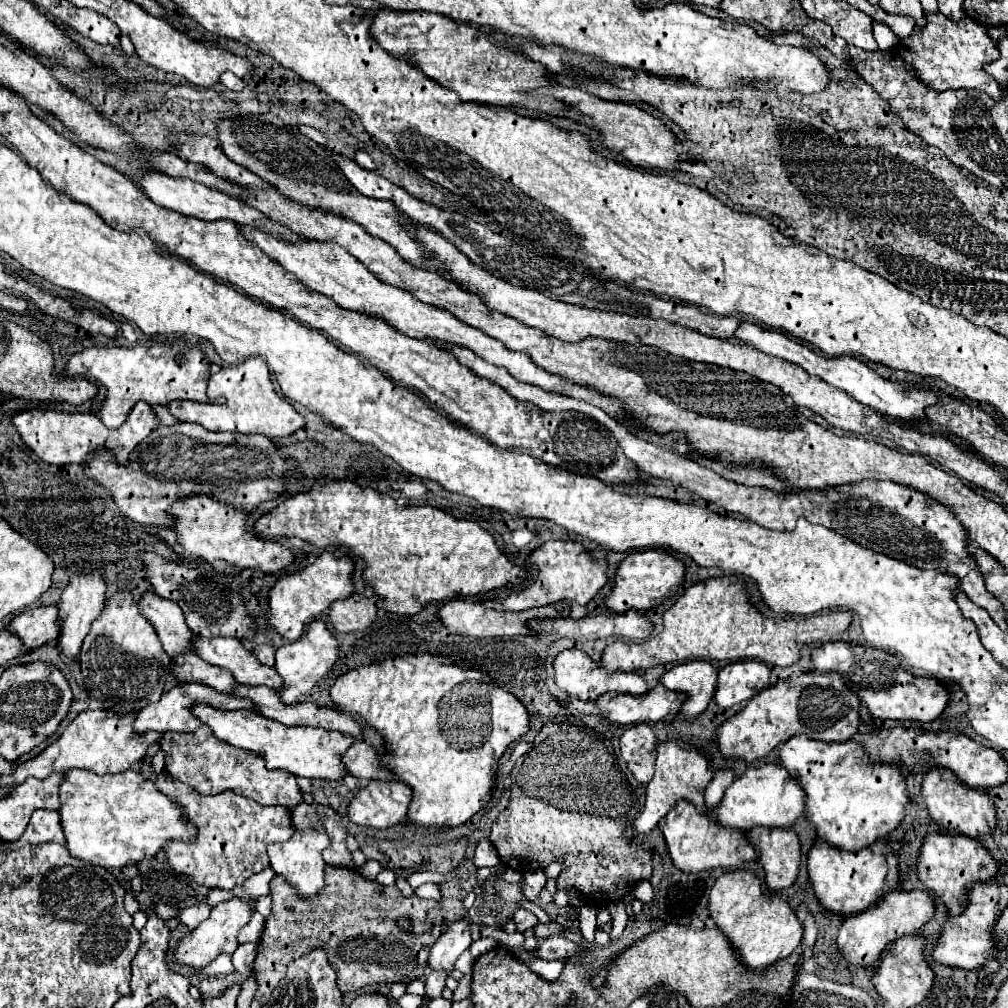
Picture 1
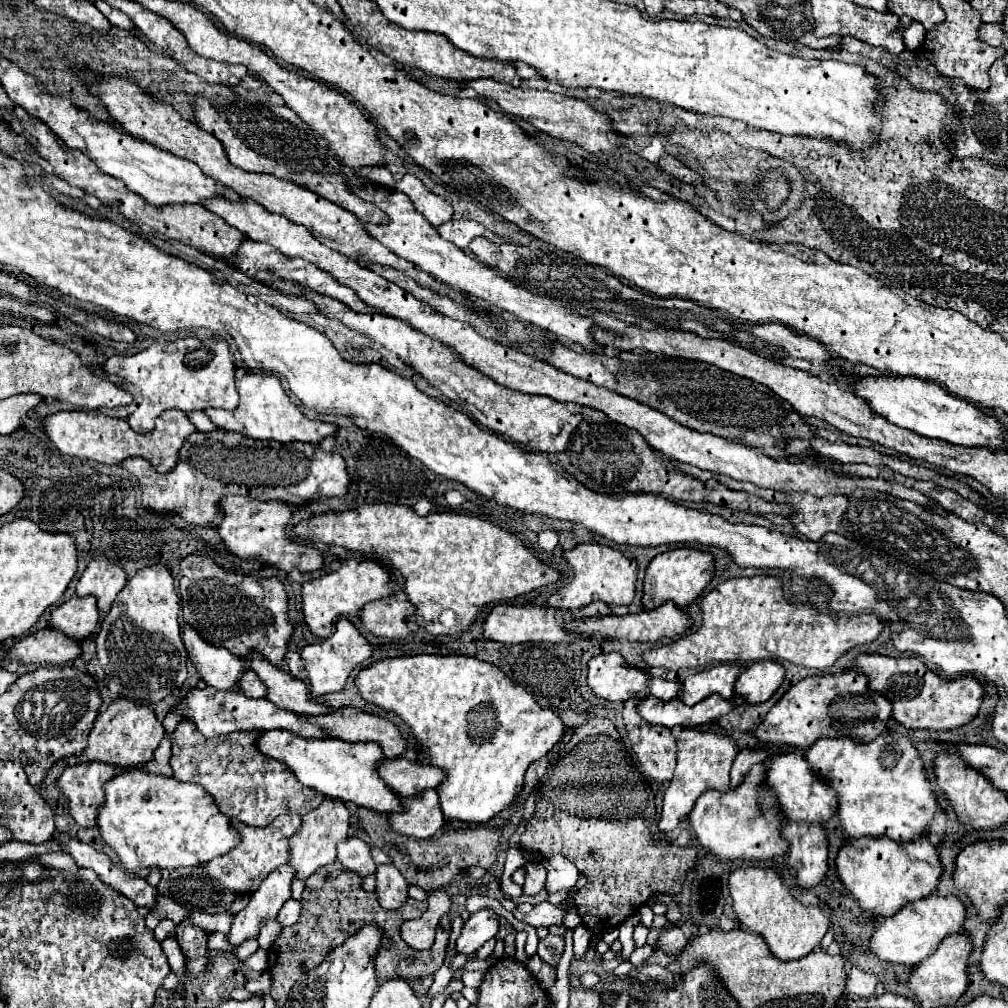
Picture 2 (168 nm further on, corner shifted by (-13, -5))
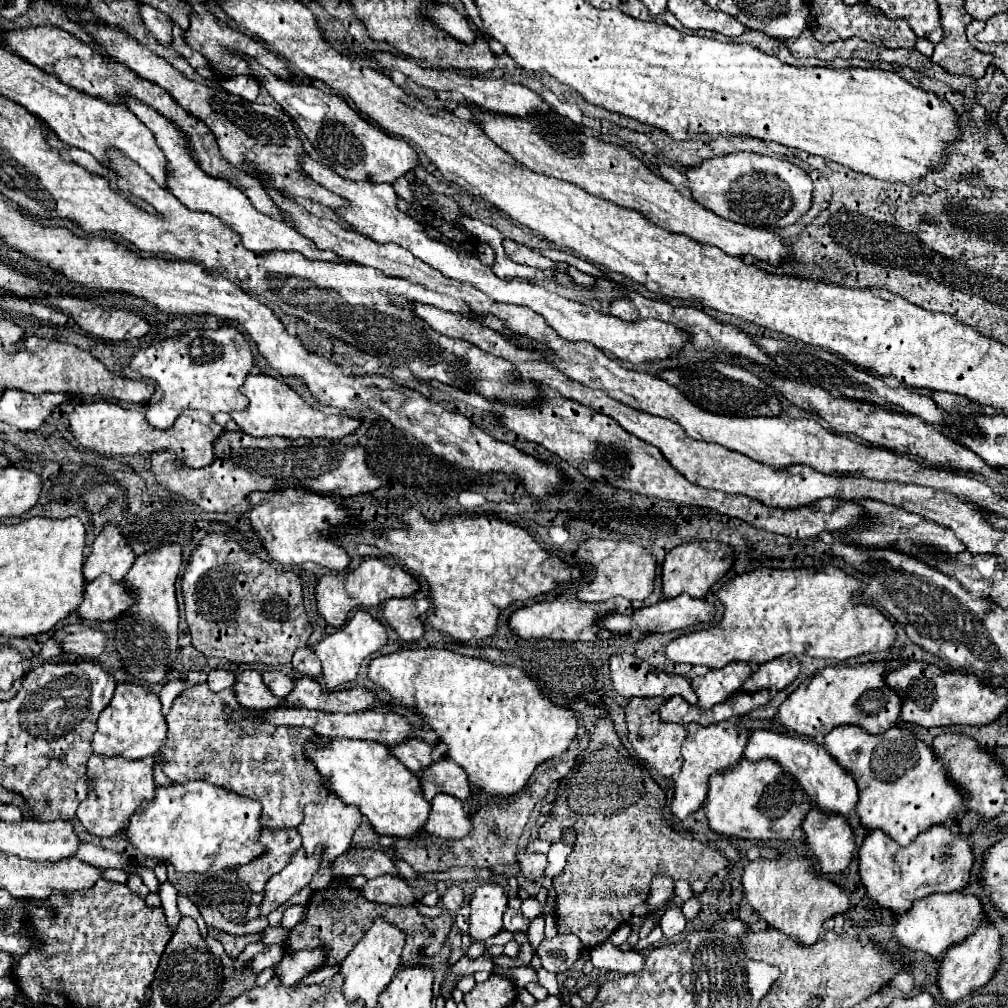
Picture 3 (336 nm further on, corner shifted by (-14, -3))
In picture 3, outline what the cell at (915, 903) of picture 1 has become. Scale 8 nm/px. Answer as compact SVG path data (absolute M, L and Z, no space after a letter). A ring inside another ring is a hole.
M950 892L950 894L930 894L918 900L906 914L898 916L894 924L894 936L900 944L908 946L910 950L918 950L940 958L950 946L960 944L970 936L982 922L986 920L982 902L974 894L964 892Z

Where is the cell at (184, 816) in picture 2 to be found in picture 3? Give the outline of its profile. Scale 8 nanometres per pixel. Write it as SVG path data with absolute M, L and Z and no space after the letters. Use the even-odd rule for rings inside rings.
M192 780L186 784L172 784L168 788L156 788L156 798L144 802L144 808L140 808L126 828L126 834L130 842L144 854L160 858L168 864L172 864L178 872L218 872L224 868L238 868L244 866L256 856L264 854L264 846L260 844L260 814L262 804L256 800L248 800L246 796L240 796L236 792L224 790L220 786L212 786L202 780Z

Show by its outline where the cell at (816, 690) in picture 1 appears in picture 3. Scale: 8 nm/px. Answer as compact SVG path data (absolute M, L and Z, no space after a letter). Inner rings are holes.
M870 662L860 666L826 666L812 678L804 680L780 706L780 722L800 736L820 742L832 728L842 724L862 726L868 734L884 734L900 716L902 700L888 688L884 676L888 666L884 662Z

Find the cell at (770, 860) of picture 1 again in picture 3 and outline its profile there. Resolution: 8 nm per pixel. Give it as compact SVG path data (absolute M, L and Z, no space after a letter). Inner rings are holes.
M812 808L802 824L806 832L806 844L814 850L820 872L838 874L844 872L854 856L856 840L848 820L840 814L828 814L820 808Z

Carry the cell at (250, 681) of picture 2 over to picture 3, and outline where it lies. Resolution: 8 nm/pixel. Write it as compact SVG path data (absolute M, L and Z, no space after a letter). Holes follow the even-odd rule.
M272 670L272 672L264 672L262 678L264 678L264 684L266 684L266 686L272 690L272 694L278 696L278 698L284 698L284 696L288 696L288 692L292 692L292 678L294 678L294 676L288 676L288 674L284 674L284 672Z

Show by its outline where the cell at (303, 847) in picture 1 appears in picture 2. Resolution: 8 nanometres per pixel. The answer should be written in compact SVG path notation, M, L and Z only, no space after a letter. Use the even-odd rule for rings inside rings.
M325 798L319 808L315 808L313 812L303 816L303 826L299 832L293 834L291 838L291 858L289 858L289 866L295 868L295 878L309 878L311 874L315 874L319 868L335 862L335 846L347 838L347 830L349 830L349 810L333 798Z

